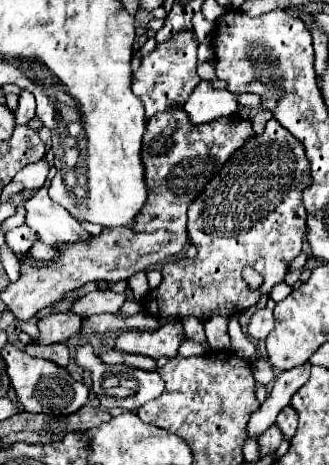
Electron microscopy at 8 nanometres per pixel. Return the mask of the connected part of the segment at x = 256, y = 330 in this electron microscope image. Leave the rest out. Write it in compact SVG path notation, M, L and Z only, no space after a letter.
M268 308L258 310L248 324L248 334L256 340L264 340L272 330L274 330L274 316L272 316L272 310Z

